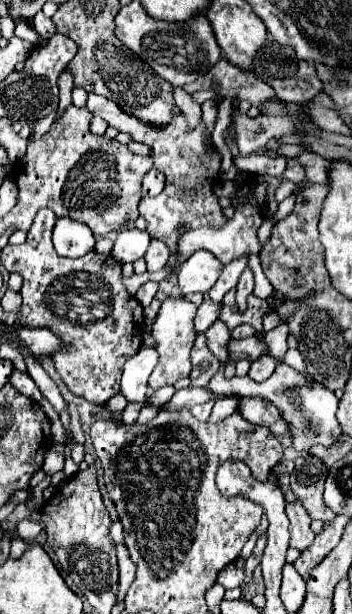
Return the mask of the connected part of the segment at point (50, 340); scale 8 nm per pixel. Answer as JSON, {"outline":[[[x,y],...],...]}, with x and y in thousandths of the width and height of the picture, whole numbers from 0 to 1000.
{"outline":[[[45,534],[45,547],[85,567],[85,573],[114,586],[119,580],[148,580],[153,570],[170,567],[165,547],[153,547],[136,534]]]}

